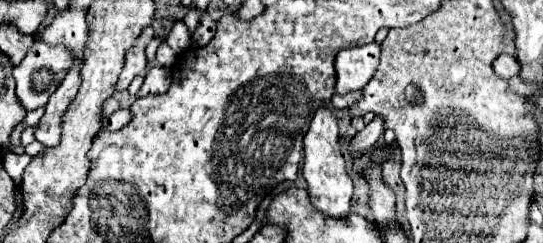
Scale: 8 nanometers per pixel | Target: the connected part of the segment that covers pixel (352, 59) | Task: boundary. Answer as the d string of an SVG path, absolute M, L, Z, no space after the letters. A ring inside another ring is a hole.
M377 42L341 50L335 58L337 94L347 94L367 86L367 82L373 78L379 66L379 52L381 52L381 46Z

